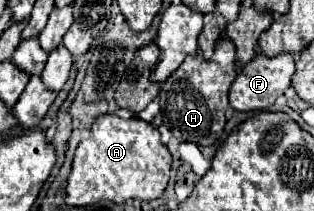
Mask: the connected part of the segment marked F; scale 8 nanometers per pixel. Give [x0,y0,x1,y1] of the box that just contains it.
[229,54,295,110]

